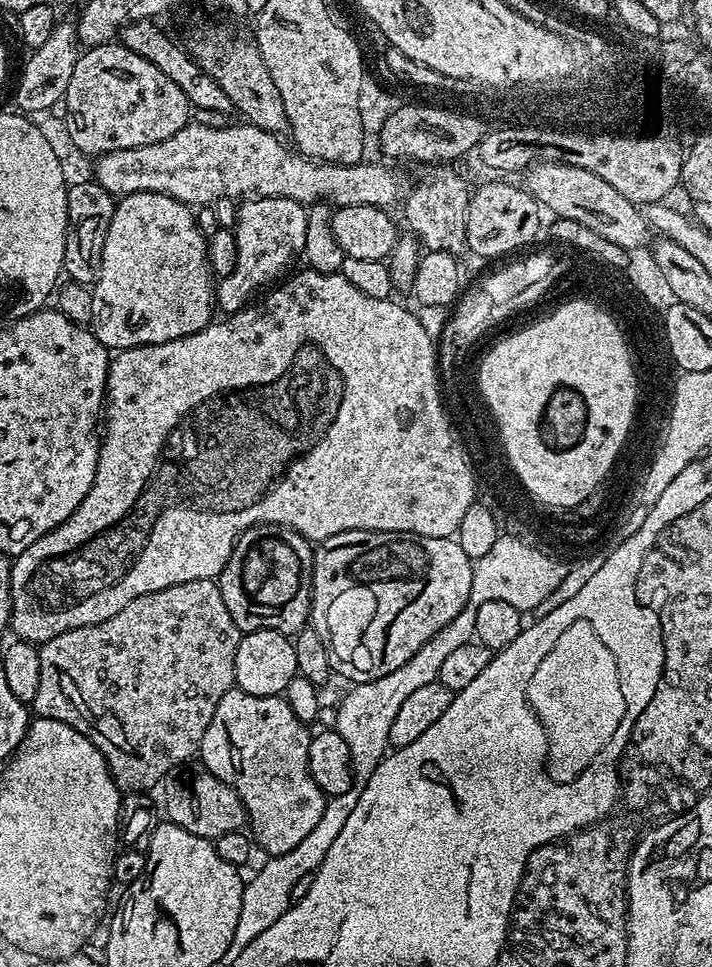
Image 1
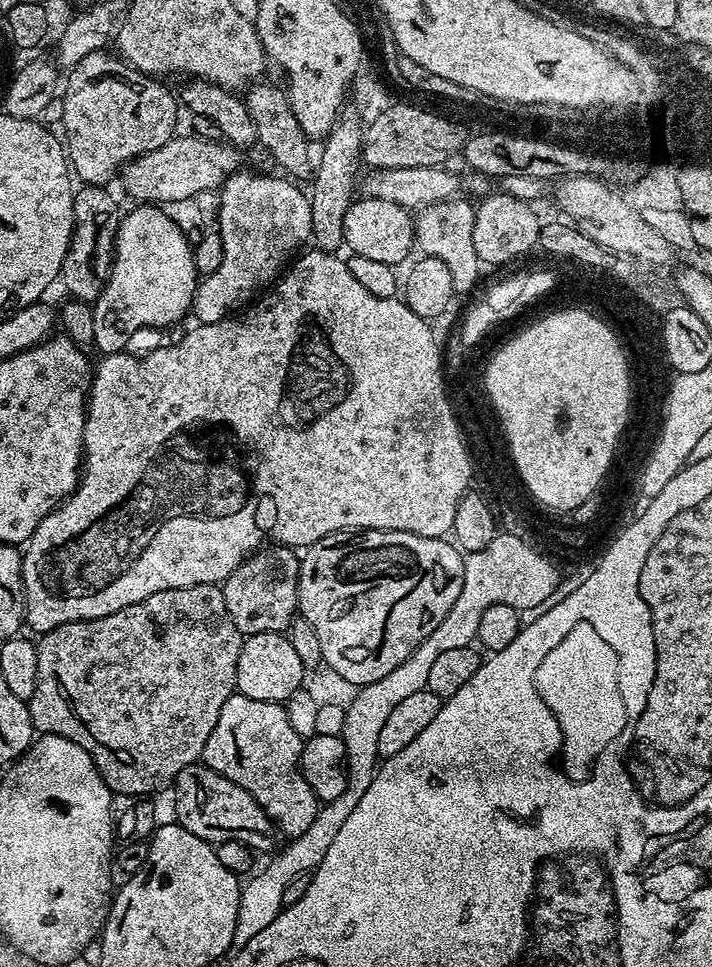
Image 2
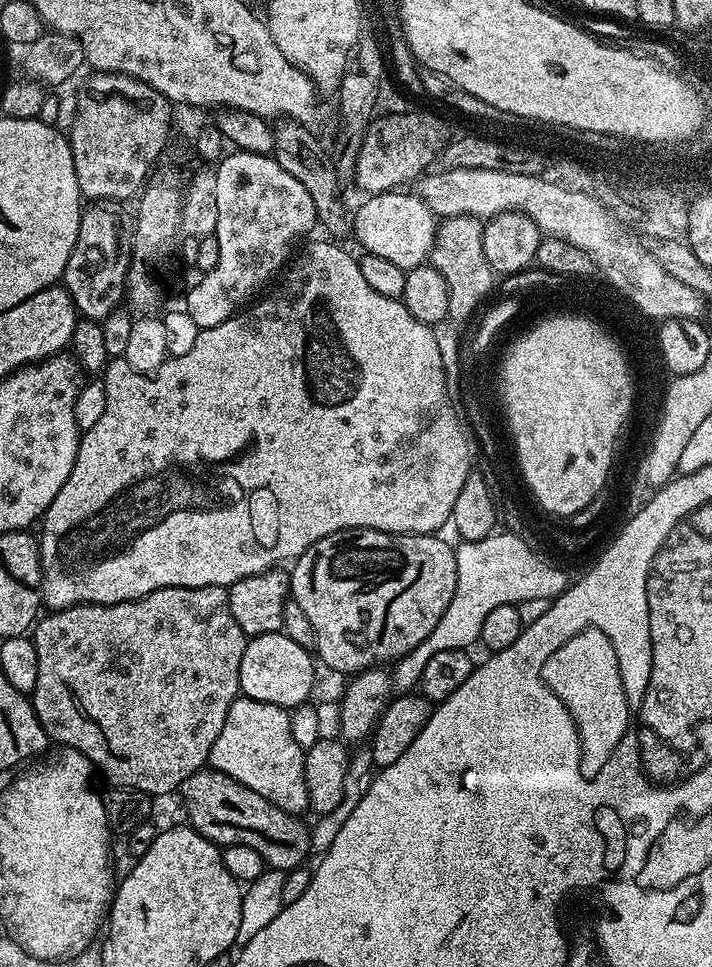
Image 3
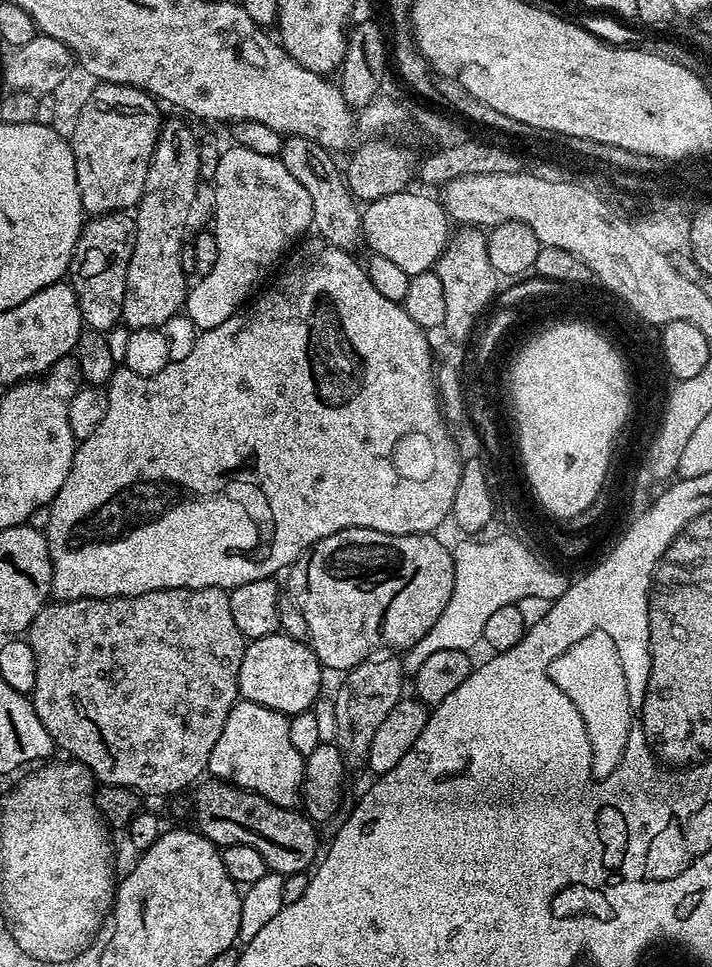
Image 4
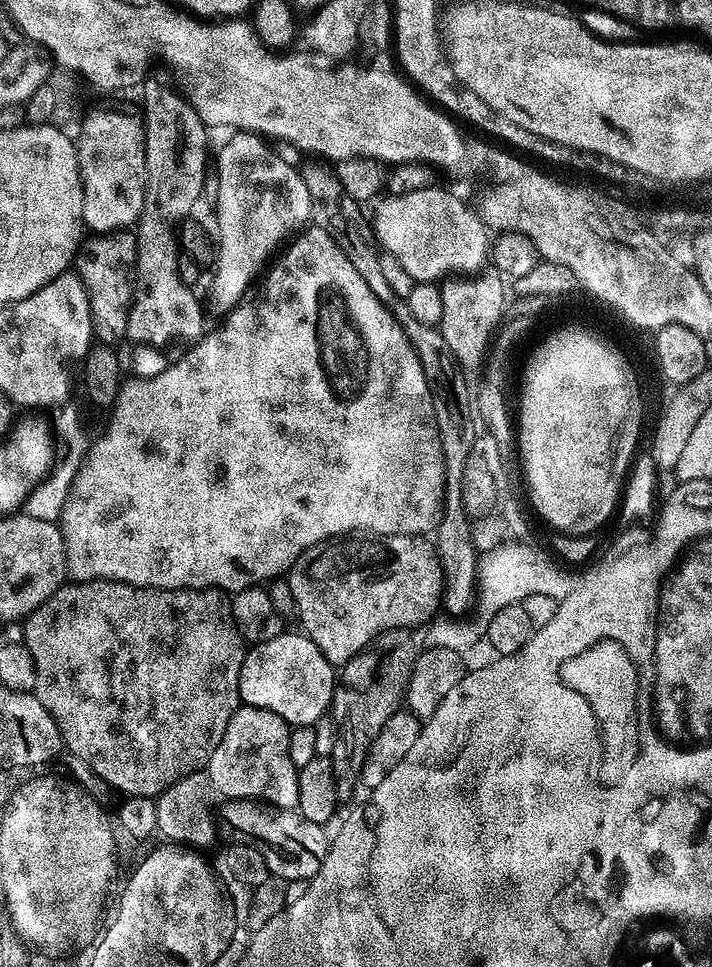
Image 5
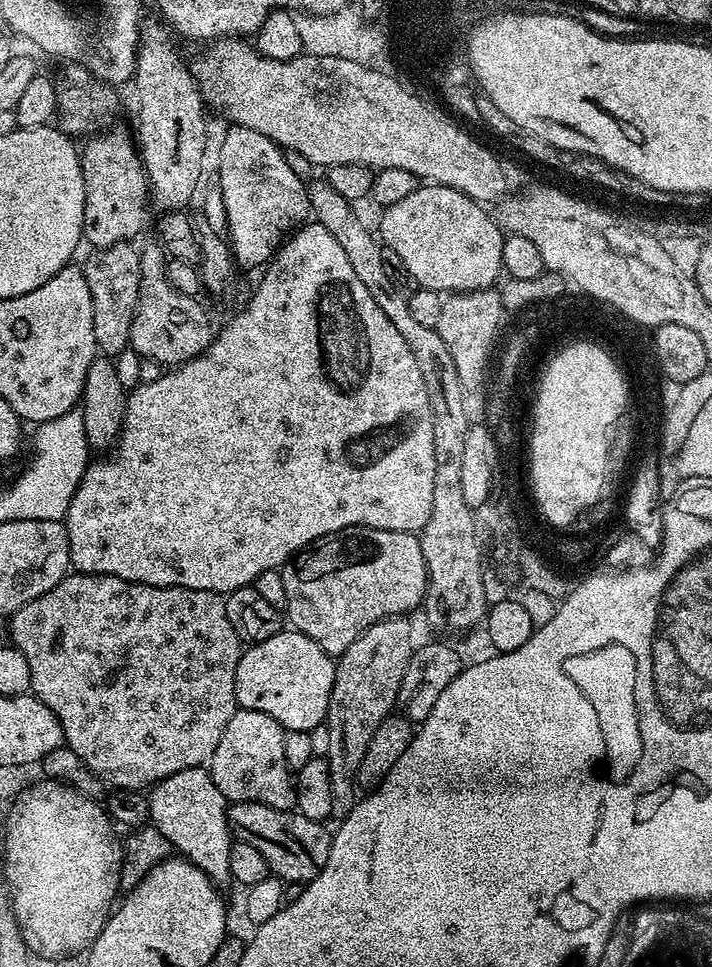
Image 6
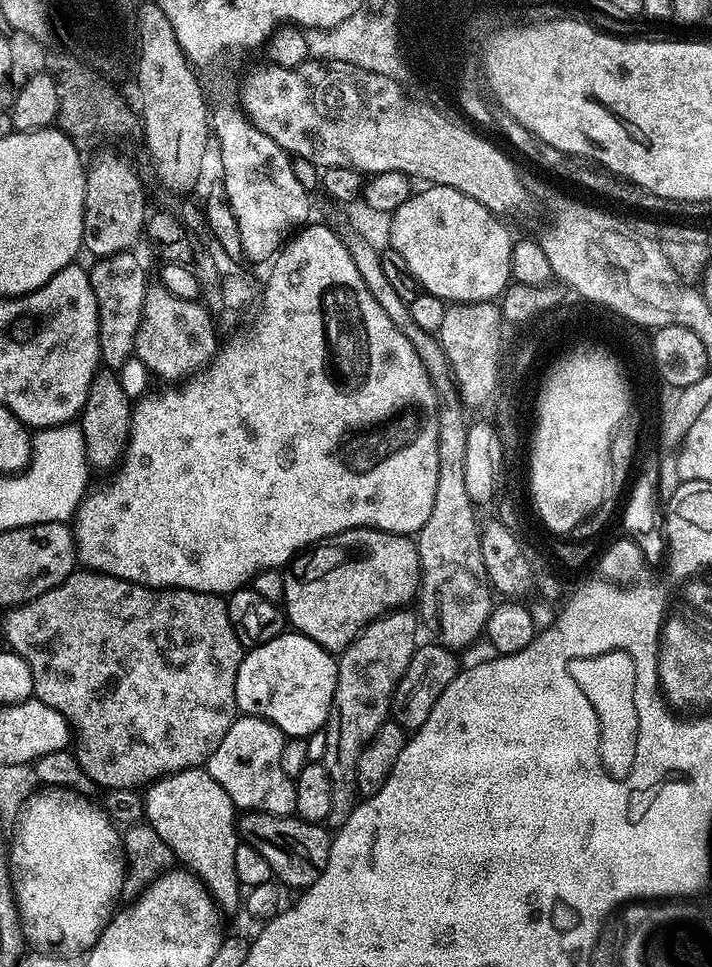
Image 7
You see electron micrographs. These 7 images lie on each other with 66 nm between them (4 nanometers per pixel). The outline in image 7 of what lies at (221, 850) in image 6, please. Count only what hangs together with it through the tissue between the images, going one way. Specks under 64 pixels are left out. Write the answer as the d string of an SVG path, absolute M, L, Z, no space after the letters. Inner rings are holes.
M203 767L161 775L144 790L143 819L170 846L175 859L204 883L221 913L228 914L239 904L241 907L242 885L234 870L234 850L238 850L242 837L238 831L238 809L230 794Z

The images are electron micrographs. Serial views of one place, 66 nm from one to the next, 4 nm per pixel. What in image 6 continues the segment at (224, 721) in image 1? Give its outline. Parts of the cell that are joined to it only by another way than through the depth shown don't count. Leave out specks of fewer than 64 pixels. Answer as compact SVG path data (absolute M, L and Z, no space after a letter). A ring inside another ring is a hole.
M240 708L226 722L222 742L210 761L212 781L229 802L258 802L271 808L291 809L294 804L294 776L286 762L286 729L270 714Z

